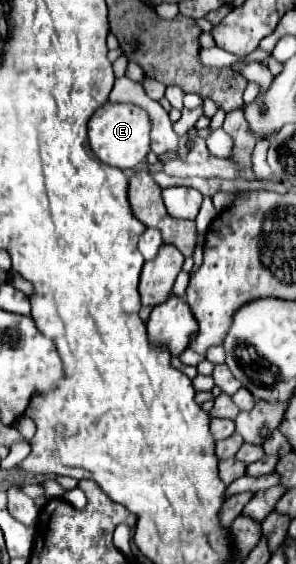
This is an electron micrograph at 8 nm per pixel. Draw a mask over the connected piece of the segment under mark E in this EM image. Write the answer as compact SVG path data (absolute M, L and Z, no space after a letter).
M107 101L103 107L95 111L89 121L89 143L95 155L117 169L133 169L147 159L151 151L151 119L145 111L131 103L111 103Z

